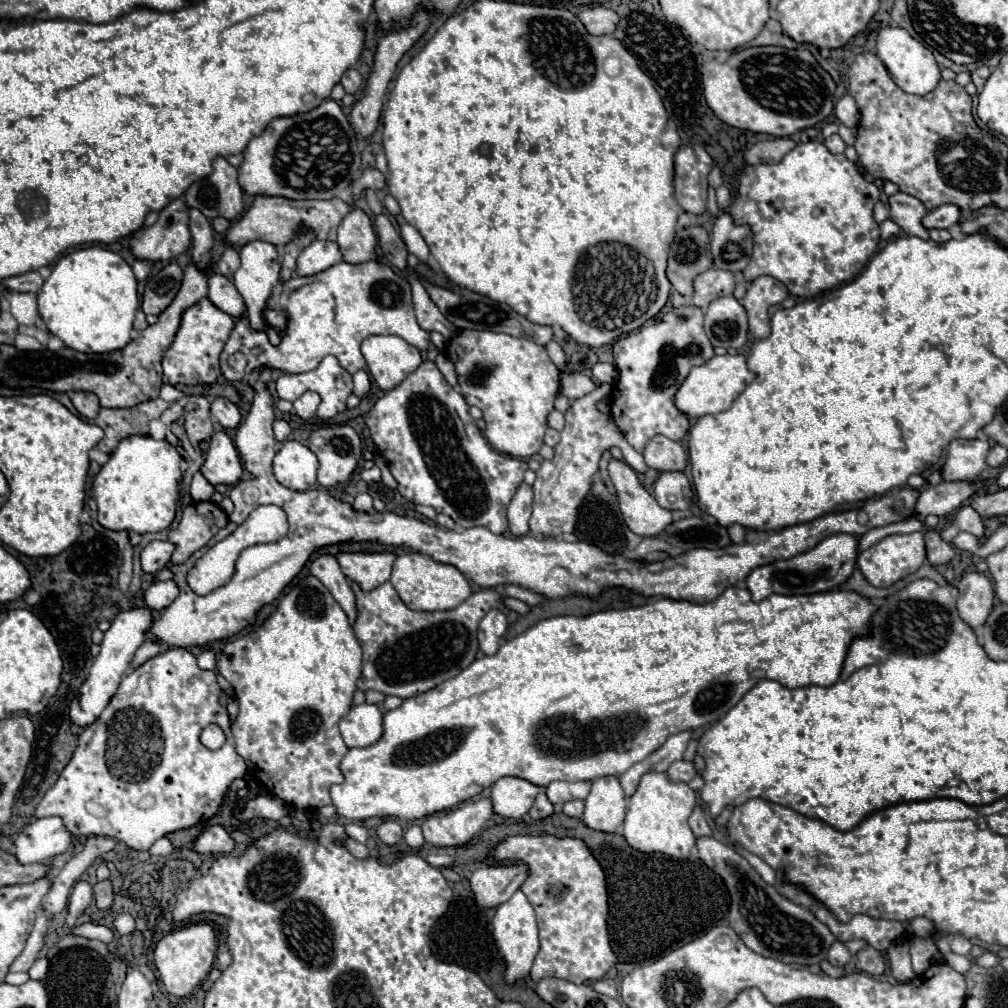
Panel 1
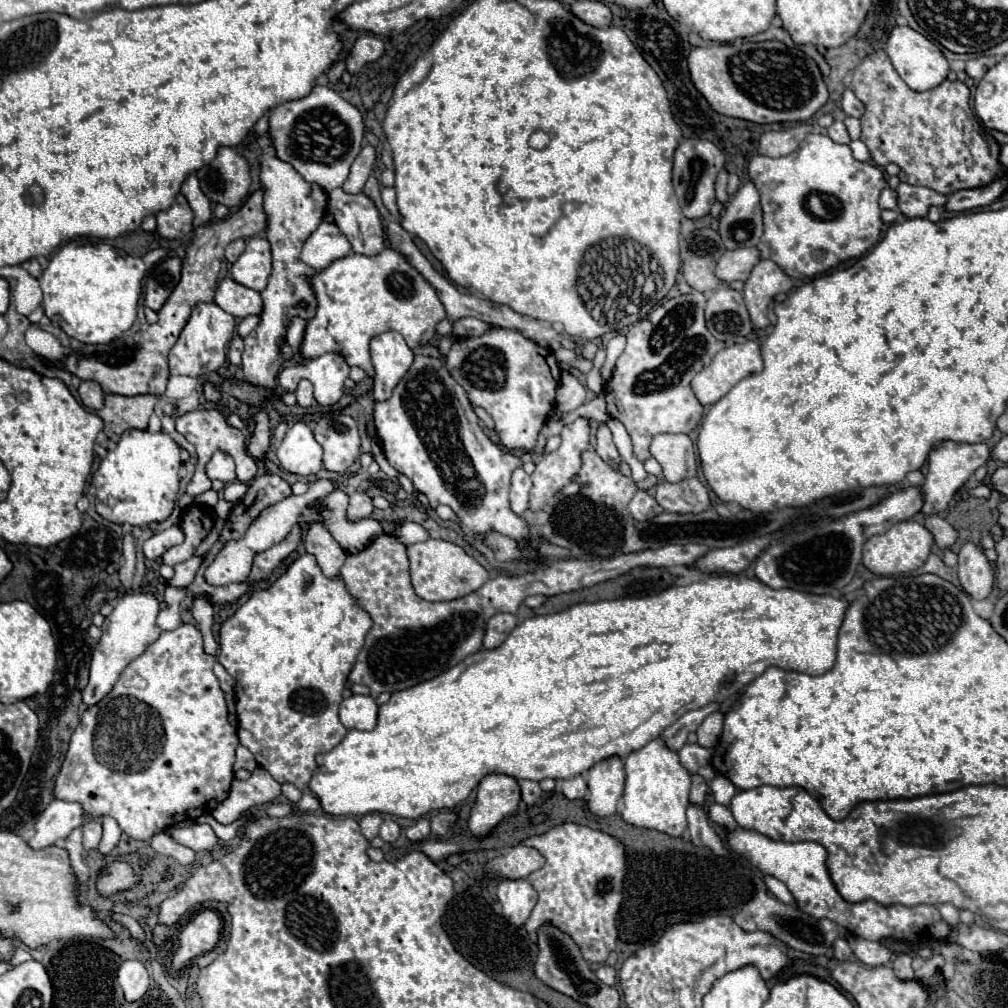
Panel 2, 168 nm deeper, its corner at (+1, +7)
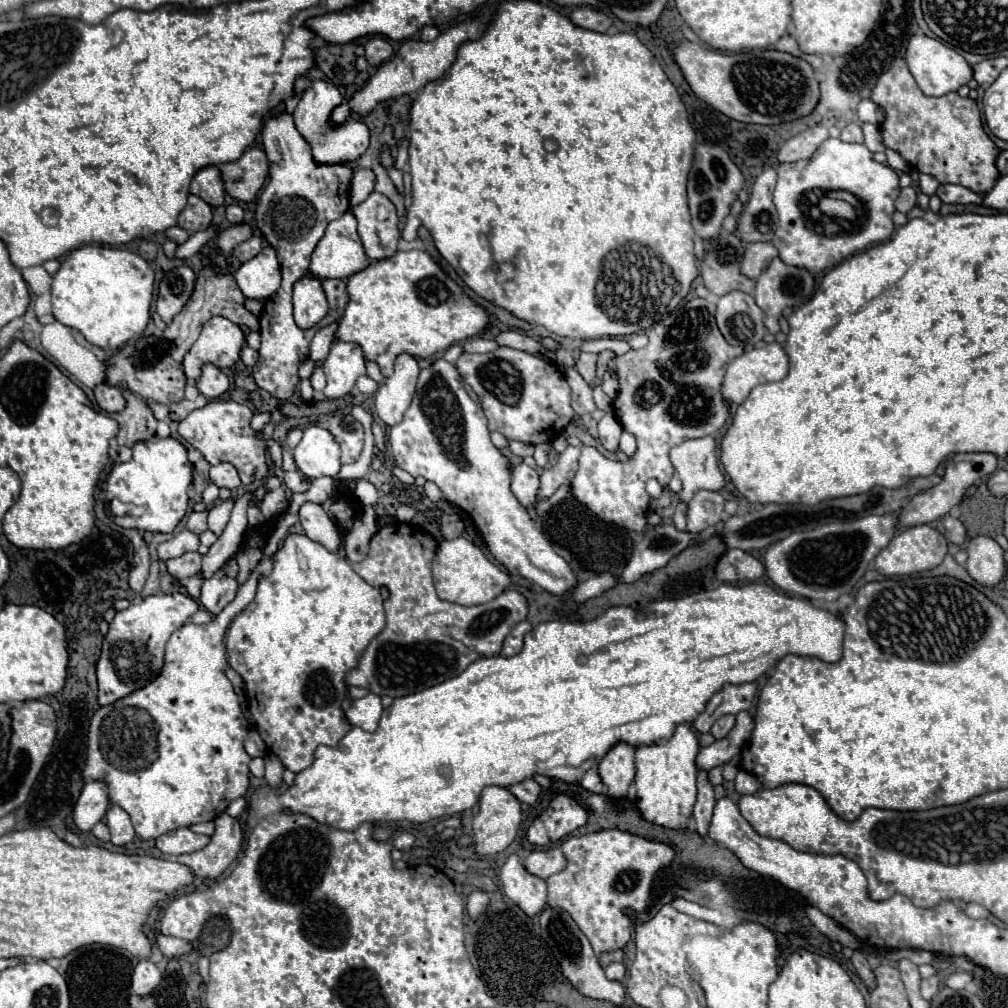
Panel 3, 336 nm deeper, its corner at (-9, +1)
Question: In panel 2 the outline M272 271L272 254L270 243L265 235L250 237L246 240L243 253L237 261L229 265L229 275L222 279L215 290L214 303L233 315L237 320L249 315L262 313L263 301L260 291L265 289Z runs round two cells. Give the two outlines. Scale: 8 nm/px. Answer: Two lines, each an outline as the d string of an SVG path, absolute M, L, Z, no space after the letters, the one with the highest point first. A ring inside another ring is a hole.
M265 235L250 237L246 240L243 253L237 261L229 265L229 276L235 282L263 291L272 271L272 254L270 243Z
M229 275L215 290L214 303L237 320L249 315L260 316L263 310L260 292L235 282Z

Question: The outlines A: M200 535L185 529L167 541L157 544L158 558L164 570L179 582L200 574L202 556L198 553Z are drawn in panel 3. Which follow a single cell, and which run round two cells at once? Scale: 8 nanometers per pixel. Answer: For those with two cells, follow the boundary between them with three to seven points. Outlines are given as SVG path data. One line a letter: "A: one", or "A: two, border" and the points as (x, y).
A: two, border (197, 552), (188, 551), (179, 556), (169, 558), (163, 563)

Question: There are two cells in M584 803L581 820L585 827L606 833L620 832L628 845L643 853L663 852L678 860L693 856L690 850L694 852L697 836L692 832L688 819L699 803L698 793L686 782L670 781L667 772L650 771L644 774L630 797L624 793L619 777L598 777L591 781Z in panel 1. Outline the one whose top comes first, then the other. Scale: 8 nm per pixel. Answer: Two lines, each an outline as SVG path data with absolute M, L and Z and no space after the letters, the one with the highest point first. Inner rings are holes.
M647 772L640 778L634 794L629 797L620 833L628 845L640 852L663 852L671 858L687 860L692 858L690 850L694 852L697 840L688 819L698 803L698 793L688 783L670 781L667 772Z
M604 776L591 781L590 792L585 798L581 820L585 827L606 833L617 833L627 812L629 797L624 793L619 777Z

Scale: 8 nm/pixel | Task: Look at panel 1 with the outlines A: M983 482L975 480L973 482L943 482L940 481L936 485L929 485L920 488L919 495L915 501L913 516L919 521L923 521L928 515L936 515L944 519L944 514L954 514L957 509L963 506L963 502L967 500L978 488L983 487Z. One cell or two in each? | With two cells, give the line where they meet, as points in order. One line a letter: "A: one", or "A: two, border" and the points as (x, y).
A: one

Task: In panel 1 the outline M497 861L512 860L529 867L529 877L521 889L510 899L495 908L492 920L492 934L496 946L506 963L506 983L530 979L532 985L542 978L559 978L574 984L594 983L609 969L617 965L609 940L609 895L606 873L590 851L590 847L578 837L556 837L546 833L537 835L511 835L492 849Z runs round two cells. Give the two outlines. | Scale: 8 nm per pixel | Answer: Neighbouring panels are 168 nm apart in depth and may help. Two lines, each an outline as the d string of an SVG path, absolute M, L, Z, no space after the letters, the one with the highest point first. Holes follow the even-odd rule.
M546 833L537 835L511 835L500 841L492 849L492 857L497 861L512 860L522 862L529 867L529 877L522 887L528 901L536 913L539 949L530 970L529 979L533 984L542 978L559 978L574 984L594 983L600 980L609 969L617 965L609 940L609 895L606 873L590 851L590 847L578 837L556 837Z
M521 888L514 892L510 899L497 906L494 911L492 934L500 955L506 963L506 983L526 980L529 978L534 958L539 949L538 925L534 907Z

